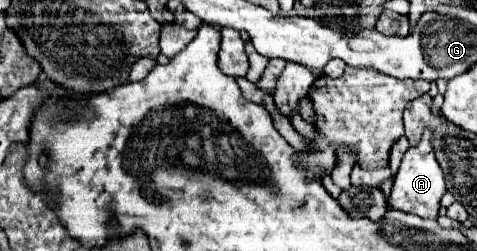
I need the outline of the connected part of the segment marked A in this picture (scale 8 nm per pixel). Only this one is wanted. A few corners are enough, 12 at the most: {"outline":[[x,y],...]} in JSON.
{"outline":[[423,133],[397,169],[389,207],[437,219],[445,177]]}

